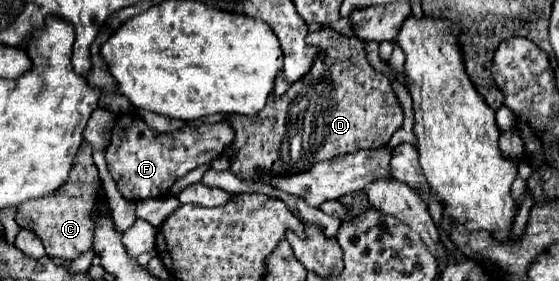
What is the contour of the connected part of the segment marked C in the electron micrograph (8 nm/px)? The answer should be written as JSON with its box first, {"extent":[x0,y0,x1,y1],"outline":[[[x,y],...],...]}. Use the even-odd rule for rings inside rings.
{"extent":[16,141,104,261],"outline":[[[84,141],[74,157],[74,165],[72,165],[66,185],[44,199],[36,199],[36,201],[28,201],[20,205],[16,221],[20,227],[34,231],[42,239],[48,257],[62,259],[62,261],[74,261],[84,251],[92,249],[94,227],[96,227],[92,211],[104,203],[104,195],[100,195],[100,187],[102,187],[102,181],[92,161],[92,149]]]}

